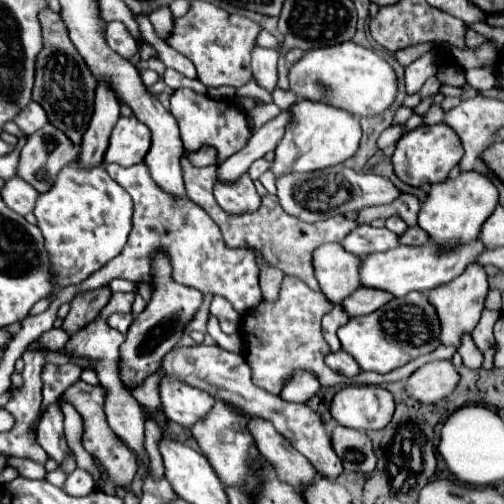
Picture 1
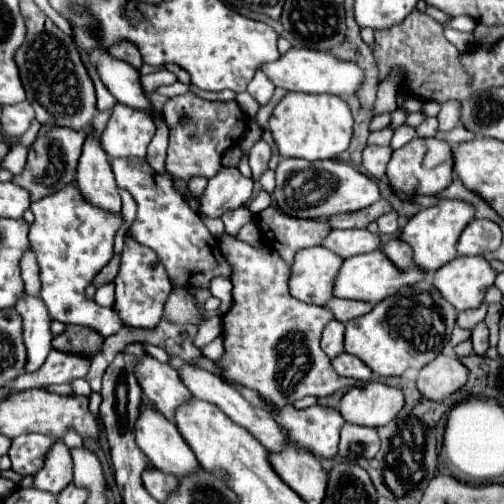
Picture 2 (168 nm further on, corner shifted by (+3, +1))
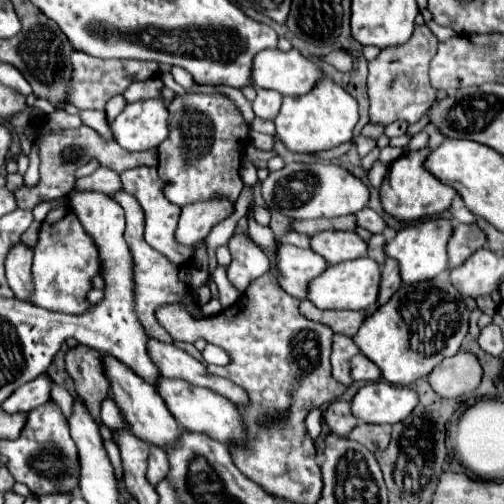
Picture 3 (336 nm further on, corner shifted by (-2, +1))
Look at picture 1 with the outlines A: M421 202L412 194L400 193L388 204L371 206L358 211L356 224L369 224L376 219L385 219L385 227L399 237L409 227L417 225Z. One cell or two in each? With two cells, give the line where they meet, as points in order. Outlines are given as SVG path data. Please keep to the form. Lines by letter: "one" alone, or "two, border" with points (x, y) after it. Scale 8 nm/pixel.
A: two, border (385, 219), (398, 215), (409, 226)

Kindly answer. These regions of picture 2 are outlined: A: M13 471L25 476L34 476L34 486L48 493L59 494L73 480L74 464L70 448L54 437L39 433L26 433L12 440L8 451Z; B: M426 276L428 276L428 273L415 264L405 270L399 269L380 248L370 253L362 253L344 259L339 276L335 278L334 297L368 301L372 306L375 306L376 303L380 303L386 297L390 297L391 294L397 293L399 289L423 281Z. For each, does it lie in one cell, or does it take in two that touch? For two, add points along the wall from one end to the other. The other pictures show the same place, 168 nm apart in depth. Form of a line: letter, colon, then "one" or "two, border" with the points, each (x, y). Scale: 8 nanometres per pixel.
A: two, border (56, 440), (46, 451), (42, 465), (34, 475)
B: one

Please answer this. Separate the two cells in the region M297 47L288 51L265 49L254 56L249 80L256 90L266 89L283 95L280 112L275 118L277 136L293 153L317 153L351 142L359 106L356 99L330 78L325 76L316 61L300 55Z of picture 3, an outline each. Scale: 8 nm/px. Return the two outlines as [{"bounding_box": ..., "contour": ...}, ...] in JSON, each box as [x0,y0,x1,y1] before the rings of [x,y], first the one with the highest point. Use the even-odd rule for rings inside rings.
[{"bounding_box":[249,46,325,96],"contour":[[[295,46],[288,51],[275,48],[257,53],[252,60],[251,74],[249,74],[252,87],[256,90],[273,90],[283,96],[300,96],[310,92],[325,74],[318,68],[314,59],[310,61],[308,57],[300,55],[296,50]]]},{"bounding_box":[275,76,359,153],"contour":[[[322,76],[310,92],[300,96],[283,96],[280,112],[275,118],[277,136],[293,153],[317,153],[351,142],[359,106],[356,99],[330,78]]]}]

